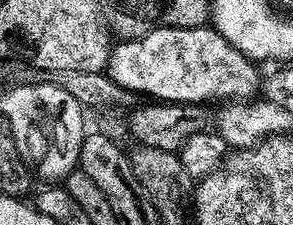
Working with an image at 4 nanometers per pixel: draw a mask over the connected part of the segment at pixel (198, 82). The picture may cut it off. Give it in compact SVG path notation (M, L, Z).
M205 26L202 28L159 28L137 40L120 40L117 45L117 48L115 45L115 47L113 47L108 53L108 67L106 69L107 76L109 76L109 78L118 86L122 86L126 90L135 92L141 97L151 98L156 102L199 105L201 102L204 102L200 100L208 100L214 96L222 98L221 100L227 98L252 98L257 95L258 87L262 80L262 76L259 76L259 74L256 73L257 65L249 60L248 57L242 55L238 50L234 50L234 46L230 46L230 42L226 42L226 38L222 38L222 34L218 34L216 29L211 26Z

